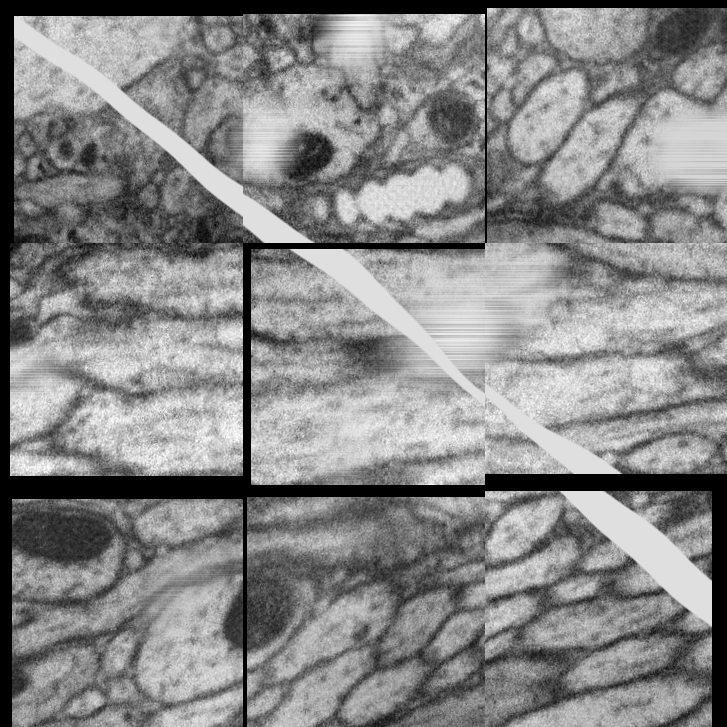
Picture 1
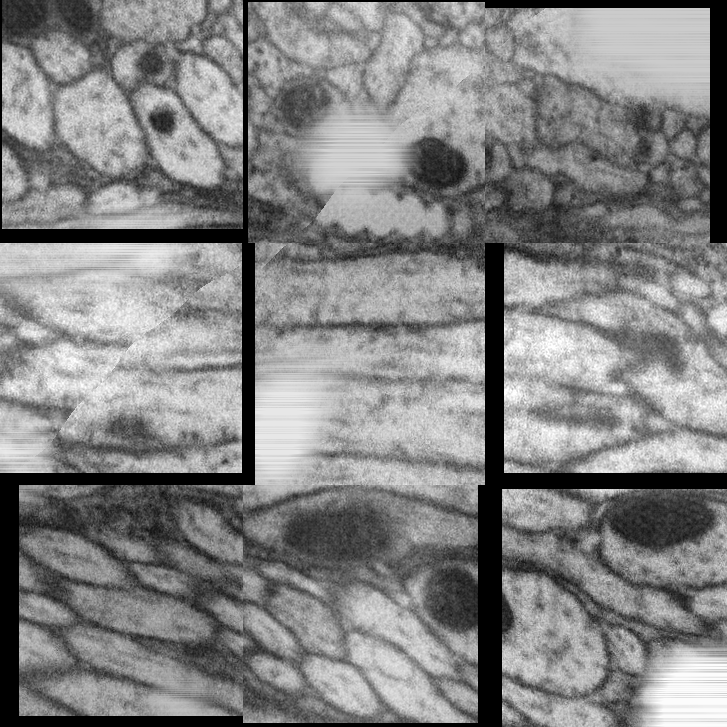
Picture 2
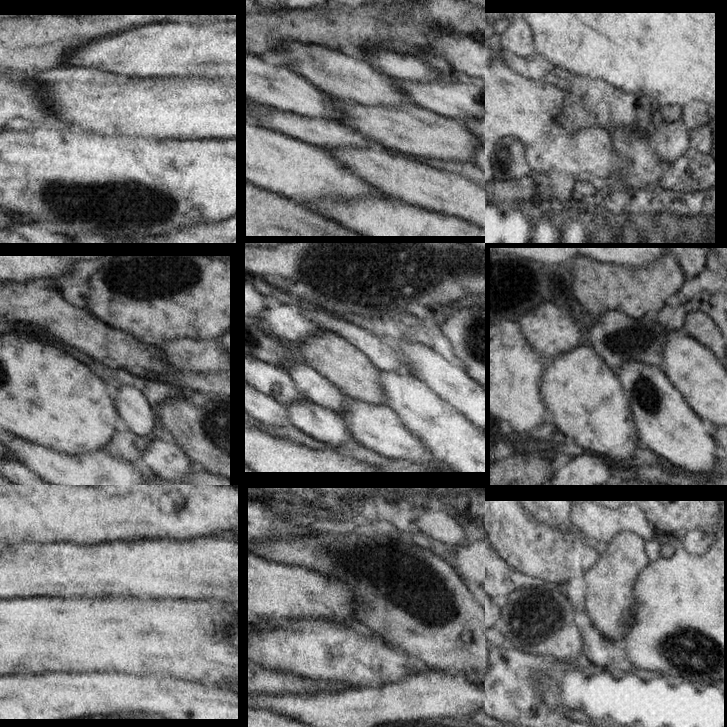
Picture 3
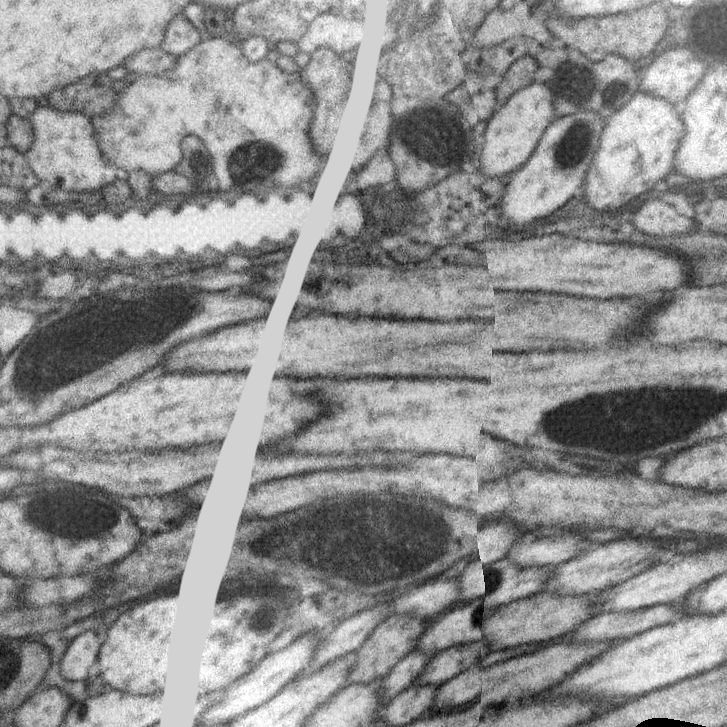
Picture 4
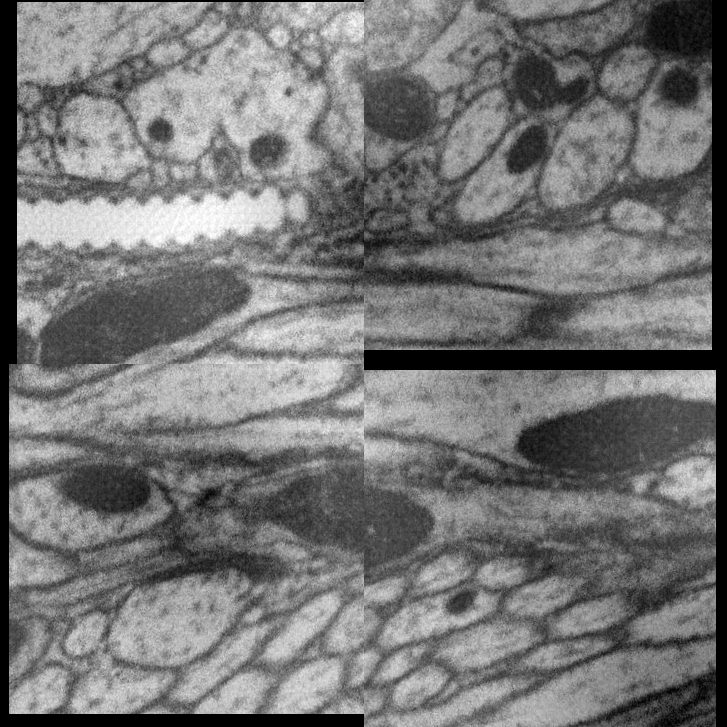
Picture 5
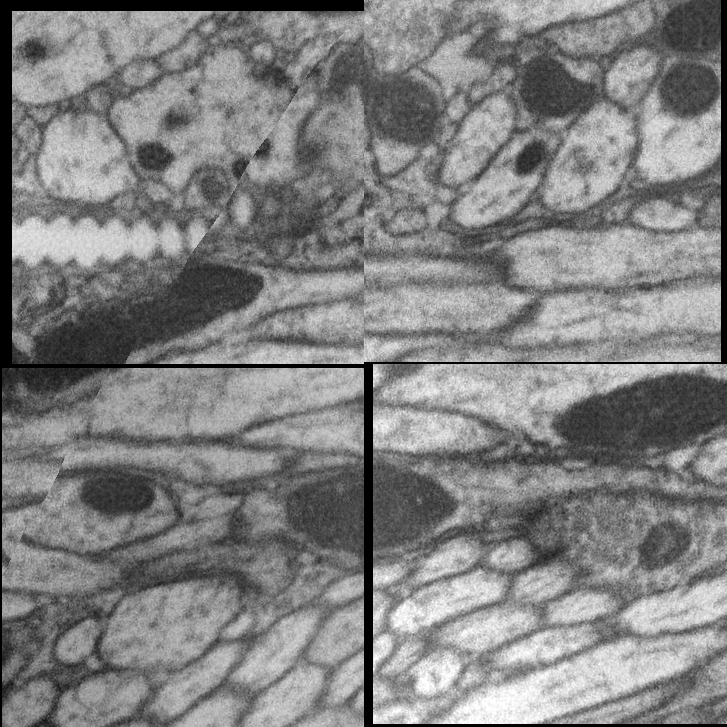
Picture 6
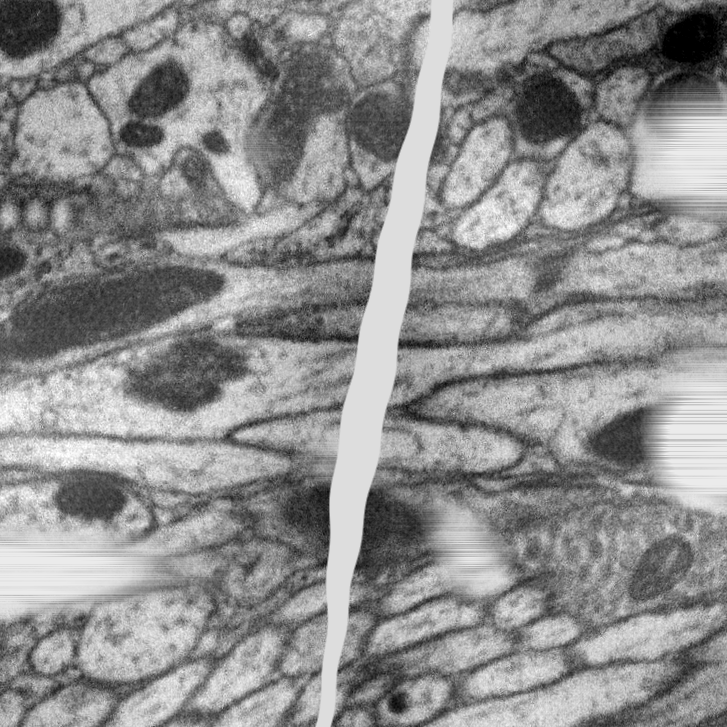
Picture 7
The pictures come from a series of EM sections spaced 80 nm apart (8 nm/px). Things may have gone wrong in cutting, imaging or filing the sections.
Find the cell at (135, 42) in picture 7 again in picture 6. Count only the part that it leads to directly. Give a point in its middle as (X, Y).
(189, 54)

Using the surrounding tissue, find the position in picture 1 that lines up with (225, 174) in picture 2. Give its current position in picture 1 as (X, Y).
(523, 199)

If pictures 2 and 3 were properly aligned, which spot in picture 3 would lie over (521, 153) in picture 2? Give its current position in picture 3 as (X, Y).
(538, 148)

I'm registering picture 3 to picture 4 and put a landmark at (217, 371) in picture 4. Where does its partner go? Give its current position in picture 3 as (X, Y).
(263, 604)

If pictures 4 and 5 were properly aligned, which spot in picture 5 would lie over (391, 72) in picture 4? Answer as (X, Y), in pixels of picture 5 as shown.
(365, 41)

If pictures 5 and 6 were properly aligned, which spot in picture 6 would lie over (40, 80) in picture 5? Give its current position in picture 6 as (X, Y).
(27, 100)

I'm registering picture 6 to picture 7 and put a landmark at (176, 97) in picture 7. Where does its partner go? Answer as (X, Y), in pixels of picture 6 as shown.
(196, 122)

